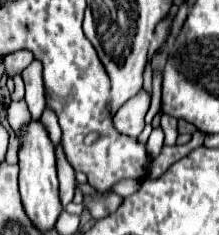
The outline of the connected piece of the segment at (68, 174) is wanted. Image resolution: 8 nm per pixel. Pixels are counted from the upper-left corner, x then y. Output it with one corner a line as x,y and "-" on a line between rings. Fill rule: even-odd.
57,144
55,154
57,154
57,174
59,174
59,196
61,196
61,204
67,206
69,202
73,201
75,186
77,186
75,170
67,162
67,156
65,156
63,148
61,148
61,144

